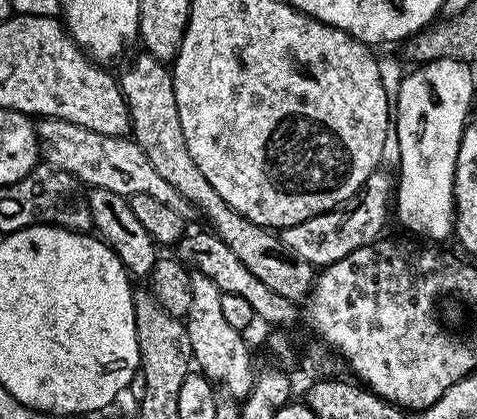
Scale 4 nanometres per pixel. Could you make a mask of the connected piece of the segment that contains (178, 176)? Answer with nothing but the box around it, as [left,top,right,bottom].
[119,52,315,304]

